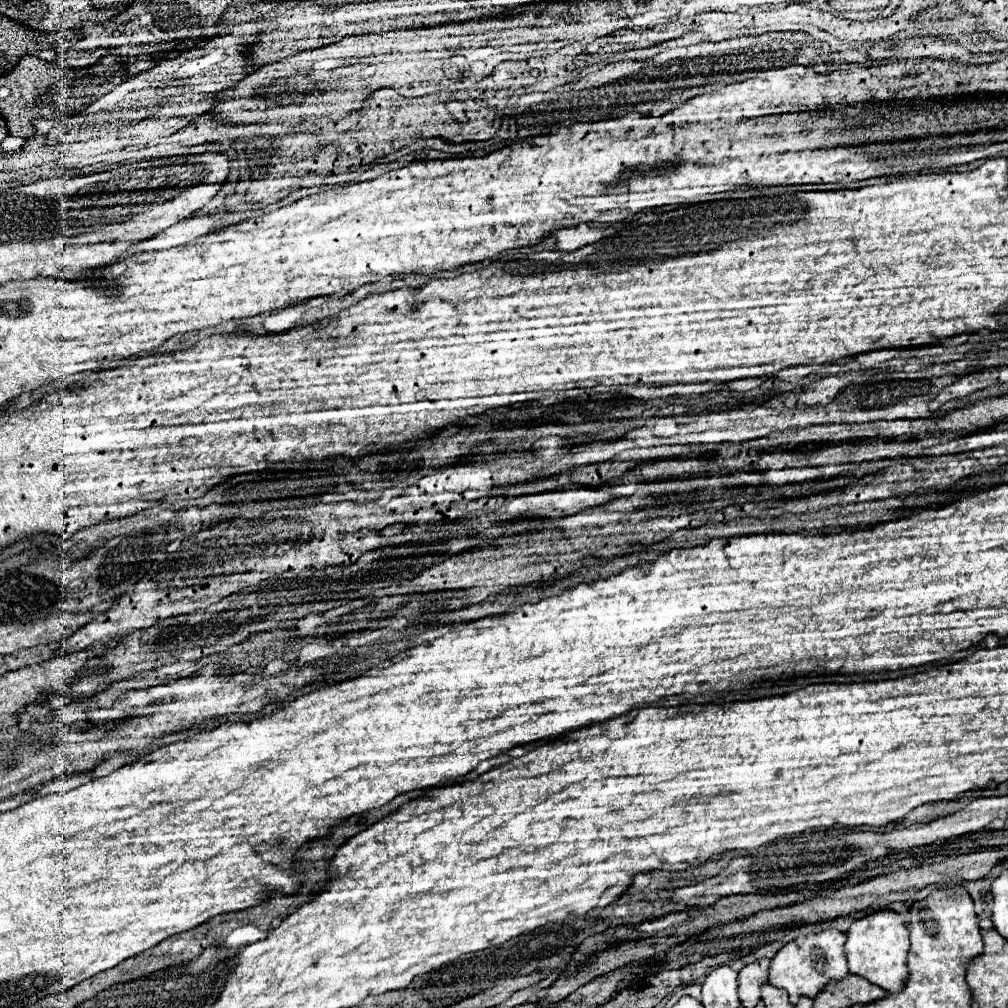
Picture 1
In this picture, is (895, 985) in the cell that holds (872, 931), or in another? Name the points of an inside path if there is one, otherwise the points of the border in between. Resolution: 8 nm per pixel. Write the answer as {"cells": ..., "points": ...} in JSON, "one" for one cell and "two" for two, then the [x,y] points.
{"cells":"one","points":[[882,958]]}

